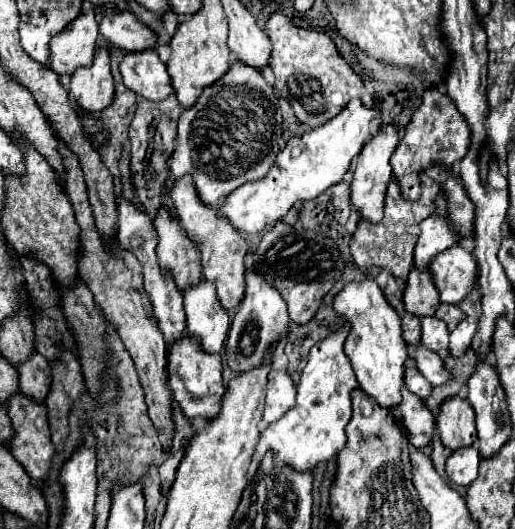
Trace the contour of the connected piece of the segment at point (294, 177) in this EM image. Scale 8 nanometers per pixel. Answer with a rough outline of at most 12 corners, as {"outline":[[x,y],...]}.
{"outline":[[372,107],[292,137],[262,181],[218,209],[258,233],[338,183],[370,137]]}

